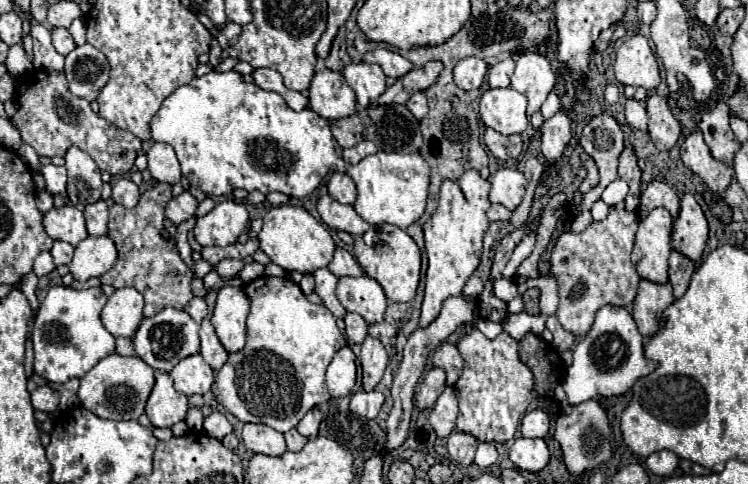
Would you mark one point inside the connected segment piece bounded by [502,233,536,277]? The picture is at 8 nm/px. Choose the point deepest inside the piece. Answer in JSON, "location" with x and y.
{"location":[524,248]}

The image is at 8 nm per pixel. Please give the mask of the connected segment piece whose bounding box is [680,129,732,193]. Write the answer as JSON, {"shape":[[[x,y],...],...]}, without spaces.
{"shape":[[[696,129],[686,137],[686,141],[680,145],[680,157],[682,163],[696,175],[702,177],[702,181],[712,191],[726,191],[732,179],[732,165],[718,161],[712,157],[708,145],[702,139],[702,133]]]}

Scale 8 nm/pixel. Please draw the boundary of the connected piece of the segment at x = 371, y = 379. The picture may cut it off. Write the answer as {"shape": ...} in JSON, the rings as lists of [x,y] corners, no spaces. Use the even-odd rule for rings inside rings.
{"shape":[[[366,337],[366,341],[360,347],[360,357],[358,359],[360,359],[360,365],[362,365],[364,391],[372,391],[384,375],[384,369],[386,369],[386,363],[388,363],[386,349],[378,339]]]}

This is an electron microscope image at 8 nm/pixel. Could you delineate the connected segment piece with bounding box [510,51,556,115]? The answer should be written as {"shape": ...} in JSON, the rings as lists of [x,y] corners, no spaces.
{"shape":[[[528,51],[518,57],[510,87],[528,97],[528,115],[532,115],[542,107],[548,93],[554,89],[554,81],[556,77],[548,59],[540,53]]]}

